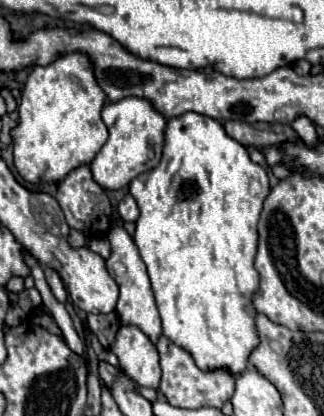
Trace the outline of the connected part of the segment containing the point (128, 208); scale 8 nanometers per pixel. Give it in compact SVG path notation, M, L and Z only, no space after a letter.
M127 194L121 202L119 202L119 206L117 206L117 210L119 210L119 216L121 216L121 220L129 220L129 222L135 222L137 220L137 216L139 216L139 208L137 208L137 202L133 200L133 196L131 194Z

